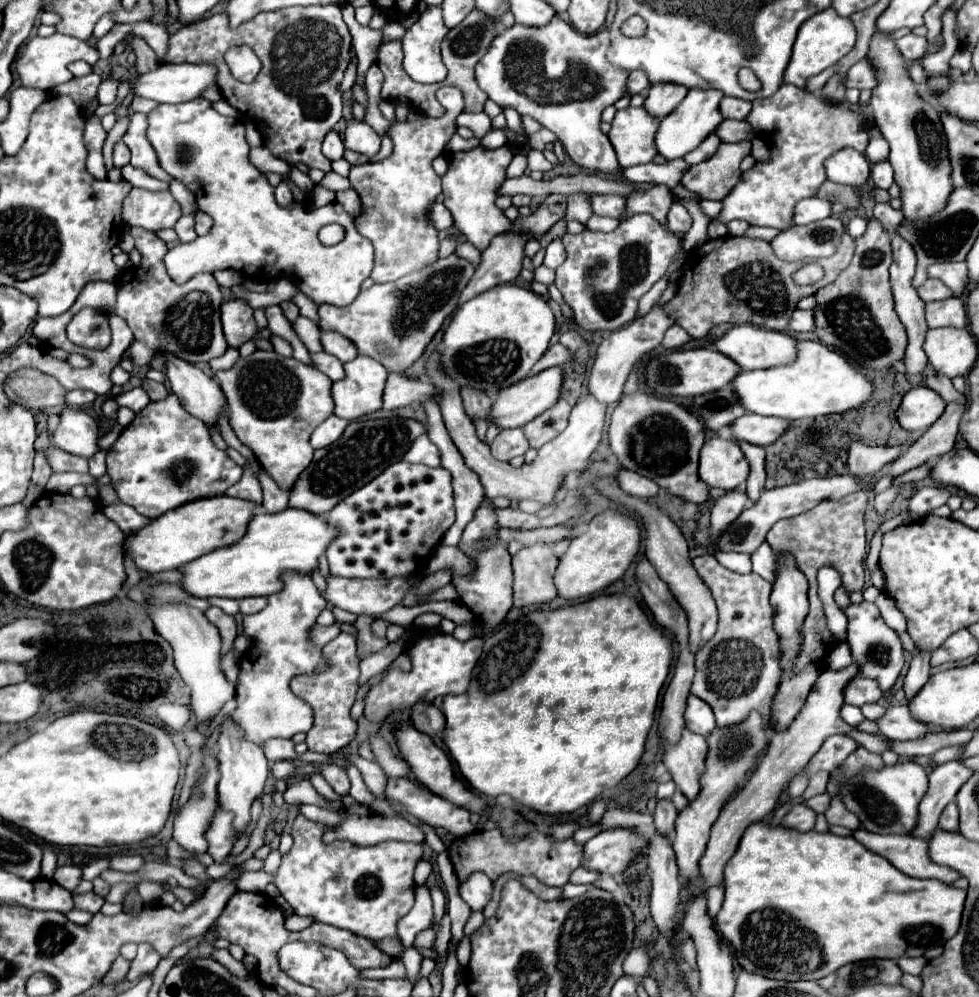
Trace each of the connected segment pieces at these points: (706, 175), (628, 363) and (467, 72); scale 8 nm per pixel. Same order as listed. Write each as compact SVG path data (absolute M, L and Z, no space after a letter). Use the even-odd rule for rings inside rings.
M750 142L720 144L718 152L712 158L692 166L684 174L684 188L698 194L698 198L722 200L738 184L742 174L740 162L750 154L750 150Z
M656 304L646 316L640 316L636 320L632 320L630 324L622 326L620 330L612 332L600 346L598 346L598 352L596 352L596 360L594 360L594 366L592 366L592 372L590 372L590 382L588 382L588 388L590 392L600 400L600 402L606 402L606 404L612 404L612 402L618 402L620 396L622 396L622 390L624 390L624 382L628 378L628 374L632 372L632 366L646 354L650 354L652 350L656 350L660 344L662 344L662 338L664 338L664 332L666 328L674 326L676 320L664 310L664 304Z
M472 10L456 28L450 30L448 38L444 38L444 44L442 44L442 60L444 60L446 68L448 68L446 84L448 86L456 86L456 88L462 90L464 100L466 100L464 112L482 112L484 110L484 102L488 100L488 96L486 96L486 92L482 92L478 88L478 84L474 80L474 66L486 54L486 50L492 44L496 32L498 32L496 20L490 20L490 16L486 16L484 12Z

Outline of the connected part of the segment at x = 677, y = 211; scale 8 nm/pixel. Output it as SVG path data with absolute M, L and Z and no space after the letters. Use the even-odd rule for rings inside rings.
M672 204L668 216L666 216L666 228L670 232L688 232L690 230L690 214L686 212L686 208L682 204Z

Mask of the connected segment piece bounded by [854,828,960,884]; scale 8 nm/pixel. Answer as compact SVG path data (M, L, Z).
M858 828L854 832L854 838L868 850L884 856L894 868L910 878L936 878L944 884L952 884L960 878L960 872L930 862L928 840L912 836L882 836L866 832L864 828Z

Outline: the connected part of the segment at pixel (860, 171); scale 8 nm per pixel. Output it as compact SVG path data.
M842 148L834 152L826 162L826 176L840 184L850 184L860 188L870 176L870 164L864 154L854 148Z

